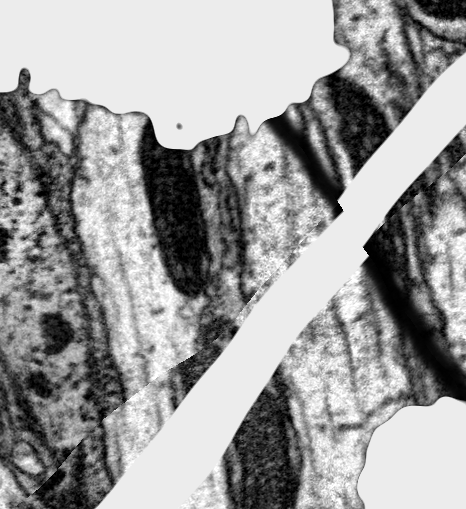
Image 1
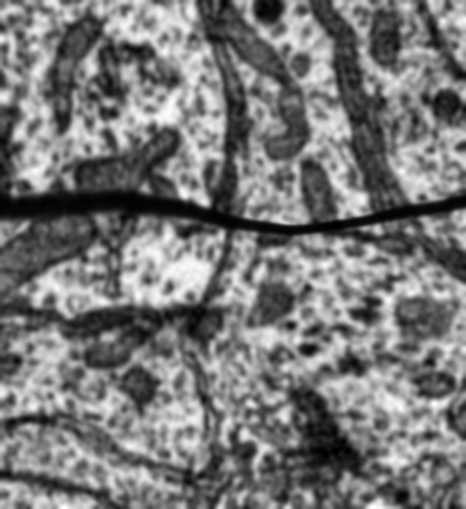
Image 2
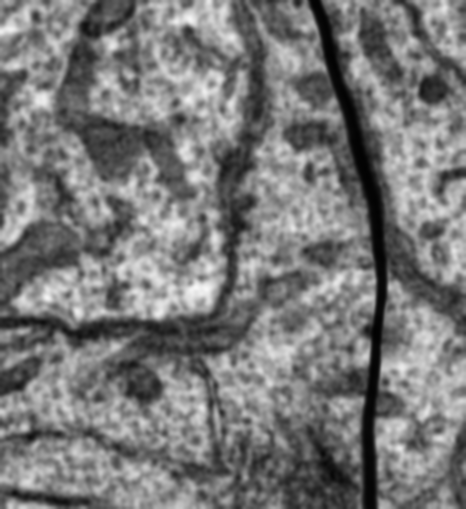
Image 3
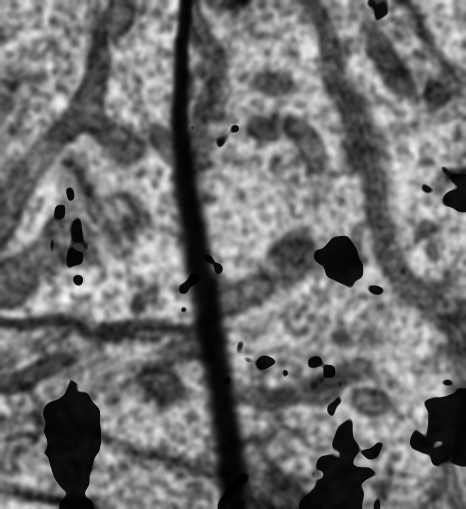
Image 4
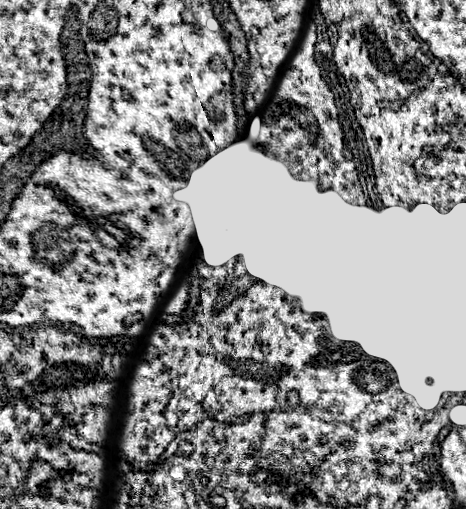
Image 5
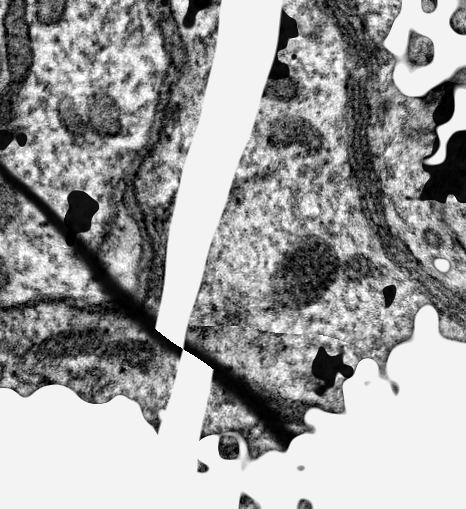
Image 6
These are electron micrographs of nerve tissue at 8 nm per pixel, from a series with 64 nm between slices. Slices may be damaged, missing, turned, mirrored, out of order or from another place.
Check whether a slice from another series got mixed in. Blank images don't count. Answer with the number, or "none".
1

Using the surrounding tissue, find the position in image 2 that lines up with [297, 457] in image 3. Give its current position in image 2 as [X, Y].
[283, 447]

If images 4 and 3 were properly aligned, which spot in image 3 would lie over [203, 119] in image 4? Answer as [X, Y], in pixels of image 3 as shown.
[244, 116]

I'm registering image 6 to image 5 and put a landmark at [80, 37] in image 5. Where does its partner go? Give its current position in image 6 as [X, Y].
[25, 22]

